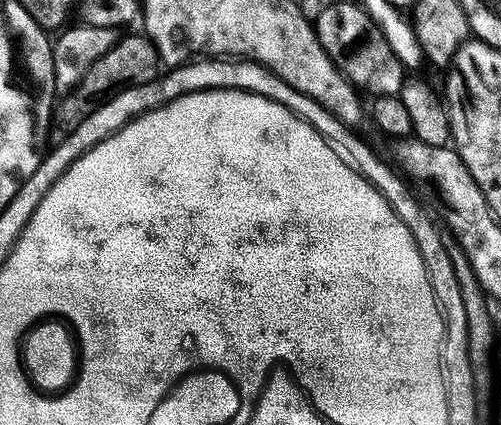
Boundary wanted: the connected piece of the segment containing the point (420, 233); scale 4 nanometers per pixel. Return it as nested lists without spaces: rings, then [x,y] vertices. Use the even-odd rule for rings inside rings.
[[[201,56],[199,59],[184,62],[183,65],[171,66],[161,72],[150,83],[138,83],[125,89],[118,89],[111,97],[107,97],[97,109],[90,111],[74,131],[69,135],[78,145],[78,149],[85,153],[102,143],[110,135],[114,135],[126,123],[130,123],[143,113],[154,111],[182,95],[197,93],[203,89],[237,89],[254,95],[262,95],[274,103],[282,103],[286,111],[298,115],[314,131],[322,134],[341,154],[350,162],[353,169],[357,169],[364,178],[375,187],[378,192],[394,207],[398,219],[410,227],[410,235],[414,235],[414,243],[422,255],[422,263],[426,267],[426,275],[430,279],[430,287],[436,296],[440,313],[444,316],[444,343],[448,347],[448,361],[460,361],[464,365],[464,356],[468,354],[468,332],[466,331],[466,306],[462,303],[462,290],[458,287],[458,275],[454,275],[454,263],[450,263],[450,255],[446,255],[446,247],[440,238],[441,230],[436,229],[434,222],[428,218],[426,210],[420,206],[420,201],[408,190],[409,182],[397,170],[391,169],[362,138],[355,128],[344,125],[326,107],[322,107],[314,99],[302,95],[302,91],[294,91],[290,83],[282,83],[278,75],[274,75],[264,65],[247,59],[229,59],[227,57]]]

